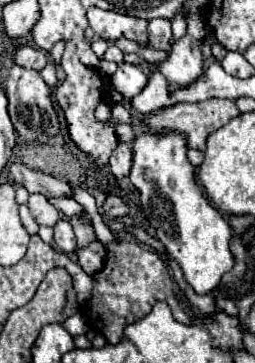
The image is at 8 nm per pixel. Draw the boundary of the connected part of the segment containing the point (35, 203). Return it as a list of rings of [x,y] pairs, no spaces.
[[[33,193],[29,197],[29,203],[27,205],[29,205],[29,209],[31,209],[31,213],[33,213],[33,217],[35,217],[35,221],[39,225],[53,227],[59,221],[59,211],[49,203],[49,199],[45,195]]]

